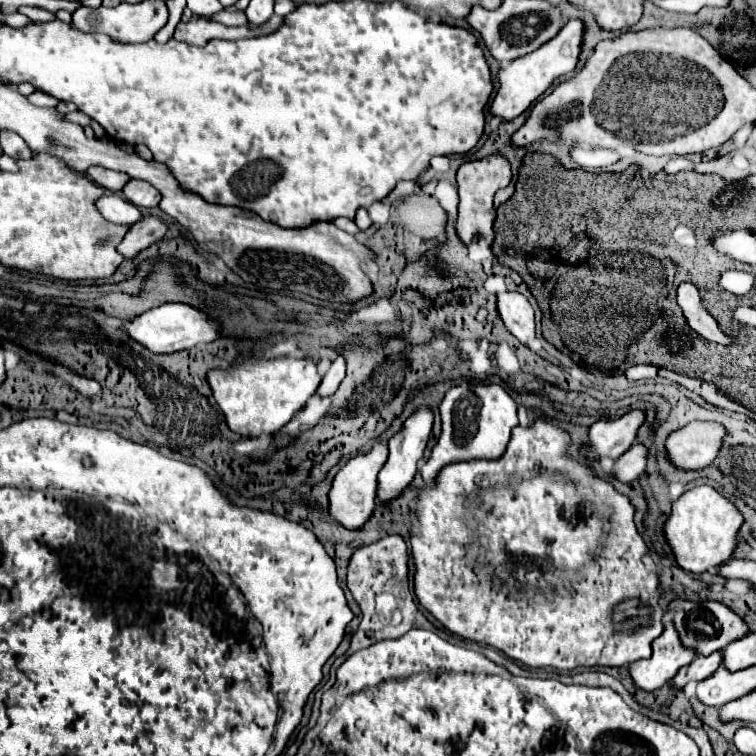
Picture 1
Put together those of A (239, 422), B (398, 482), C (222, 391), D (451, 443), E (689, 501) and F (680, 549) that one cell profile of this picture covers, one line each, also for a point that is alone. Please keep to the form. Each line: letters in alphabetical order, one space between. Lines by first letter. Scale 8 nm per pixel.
A C
B
D
E F

